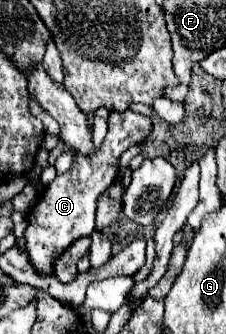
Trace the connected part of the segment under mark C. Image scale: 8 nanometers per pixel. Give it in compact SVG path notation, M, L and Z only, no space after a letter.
M123 111L111 113L109 131L101 149L95 155L75 155L71 169L63 175L57 175L53 183L47 185L39 203L29 213L29 225L25 229L25 251L33 269L41 277L53 275L53 261L61 257L77 239L87 237L95 231L95 201L97 197L113 183L115 175L119 173L119 157L133 145L139 145L149 139L153 131L153 121L145 115Z

